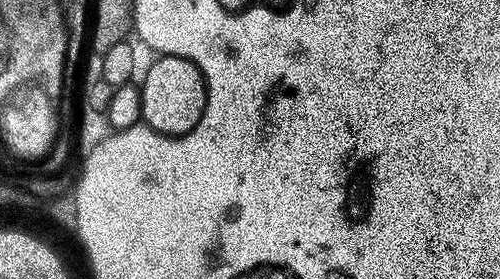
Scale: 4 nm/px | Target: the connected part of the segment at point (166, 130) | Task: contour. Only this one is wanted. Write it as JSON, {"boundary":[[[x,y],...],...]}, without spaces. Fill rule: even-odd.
{"boundary":[[[161,56],[149,66],[145,83],[140,83],[141,117],[157,136],[176,136],[191,132],[205,111],[205,78],[201,70],[186,58]]]}

